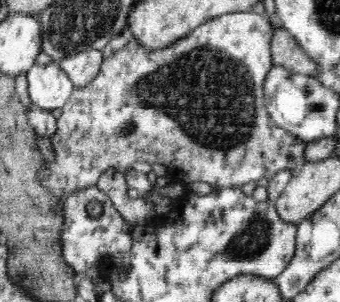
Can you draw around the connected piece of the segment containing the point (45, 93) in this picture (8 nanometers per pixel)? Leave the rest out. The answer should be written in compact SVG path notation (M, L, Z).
M59 62L34 63L26 72L30 102L43 110L61 108L73 94L74 84Z

